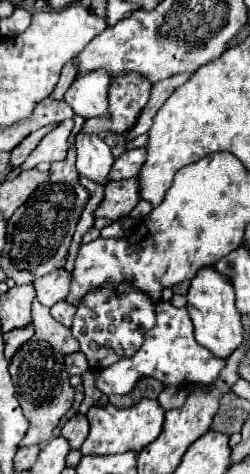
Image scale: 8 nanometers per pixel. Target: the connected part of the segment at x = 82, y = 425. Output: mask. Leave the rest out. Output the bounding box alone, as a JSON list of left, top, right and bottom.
[61,413,89,451]

